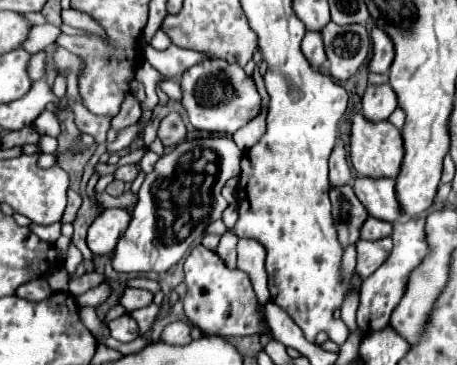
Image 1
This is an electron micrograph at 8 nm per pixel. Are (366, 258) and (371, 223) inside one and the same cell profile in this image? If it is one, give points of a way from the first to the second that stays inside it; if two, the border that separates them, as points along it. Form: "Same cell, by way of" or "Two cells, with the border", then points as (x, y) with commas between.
Two cells, with the border (360, 238), (362, 240), (378, 241), (380, 238), (391, 236)

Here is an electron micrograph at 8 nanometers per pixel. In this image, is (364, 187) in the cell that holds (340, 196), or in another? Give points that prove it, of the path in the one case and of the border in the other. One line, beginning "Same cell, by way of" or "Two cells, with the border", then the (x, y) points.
Two cells, with the border (353, 182), (353, 189), (355, 190), (355, 195), (359, 198), (359, 201), (363, 203), (365, 209), (367, 209), (368, 214), (370, 216)

